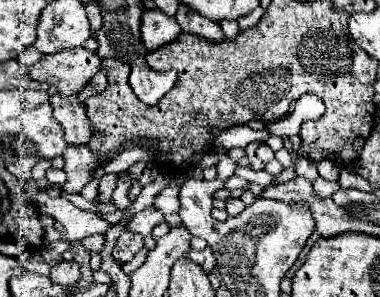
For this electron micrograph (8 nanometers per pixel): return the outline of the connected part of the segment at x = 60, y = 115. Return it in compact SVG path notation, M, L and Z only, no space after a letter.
M54 93L50 97L50 103L54 107L54 117L64 127L66 141L70 145L82 145L88 143L96 131L86 115L86 105L78 101L78 93L72 97L62 97L60 93Z

